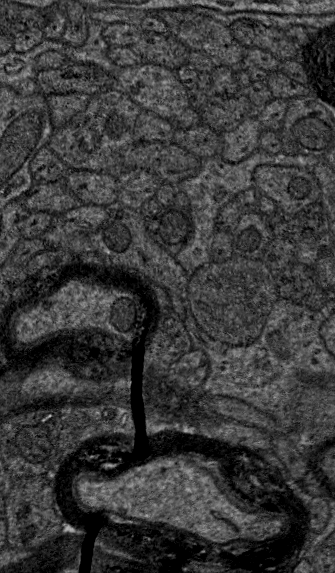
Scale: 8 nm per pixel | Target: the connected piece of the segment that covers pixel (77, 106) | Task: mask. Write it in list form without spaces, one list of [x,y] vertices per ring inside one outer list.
[[[83,93],[49,94],[46,101],[54,129],[67,124],[76,114],[87,108],[91,96]]]

